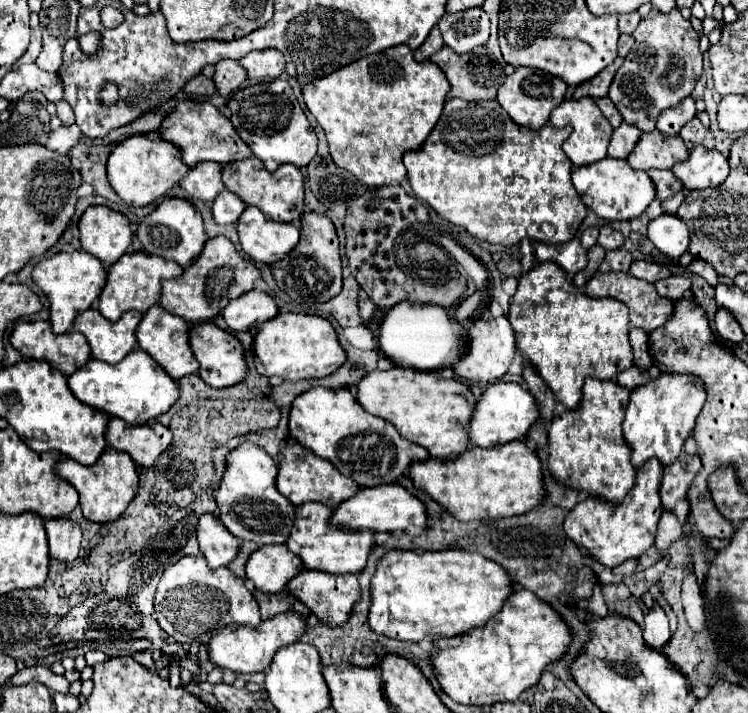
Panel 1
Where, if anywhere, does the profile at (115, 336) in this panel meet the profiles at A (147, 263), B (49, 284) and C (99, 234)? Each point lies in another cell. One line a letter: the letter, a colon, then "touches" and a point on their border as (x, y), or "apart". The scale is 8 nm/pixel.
A: touches (119, 317)
B: touches (80, 313)
C: apart

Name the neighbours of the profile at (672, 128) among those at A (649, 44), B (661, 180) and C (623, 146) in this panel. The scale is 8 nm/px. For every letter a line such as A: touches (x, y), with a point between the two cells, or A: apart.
A: touches (670, 107)
B: apart
C: apart

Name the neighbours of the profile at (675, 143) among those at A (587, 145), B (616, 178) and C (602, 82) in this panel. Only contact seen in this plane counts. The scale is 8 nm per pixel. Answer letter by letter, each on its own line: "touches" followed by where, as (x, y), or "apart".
A: apart
B: touches (635, 167)
C: apart

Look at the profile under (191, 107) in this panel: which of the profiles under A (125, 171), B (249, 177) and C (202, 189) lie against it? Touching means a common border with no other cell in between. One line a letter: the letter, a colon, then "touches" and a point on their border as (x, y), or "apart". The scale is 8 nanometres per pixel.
A: touches (175, 146)
B: touches (238, 159)
C: touches (208, 160)

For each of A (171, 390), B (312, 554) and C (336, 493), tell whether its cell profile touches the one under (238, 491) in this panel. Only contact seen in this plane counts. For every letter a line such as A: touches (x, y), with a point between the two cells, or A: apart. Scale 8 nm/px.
A: apart
B: touches (292, 525)
C: touches (280, 491)

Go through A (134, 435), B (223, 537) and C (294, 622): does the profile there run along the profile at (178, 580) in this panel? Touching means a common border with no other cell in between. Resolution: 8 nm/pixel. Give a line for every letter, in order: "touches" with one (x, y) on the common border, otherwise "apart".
A: apart
B: touches (208, 564)
C: touches (233, 625)

